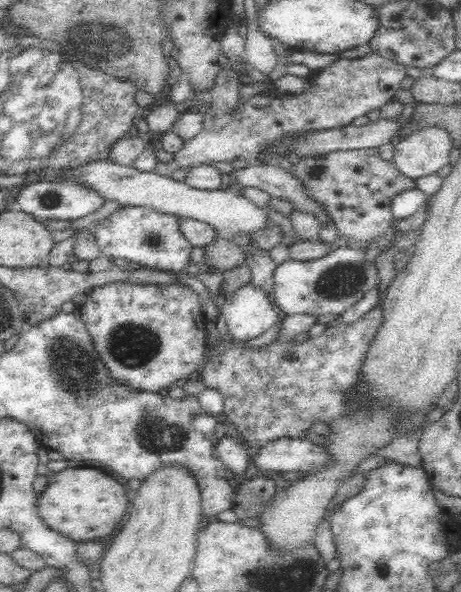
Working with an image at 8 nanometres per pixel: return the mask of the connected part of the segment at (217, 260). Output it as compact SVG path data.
M223 236L202 246L202 249L205 251L204 262L212 266L215 271L221 272L245 263L245 253L241 247L235 241L225 239Z

